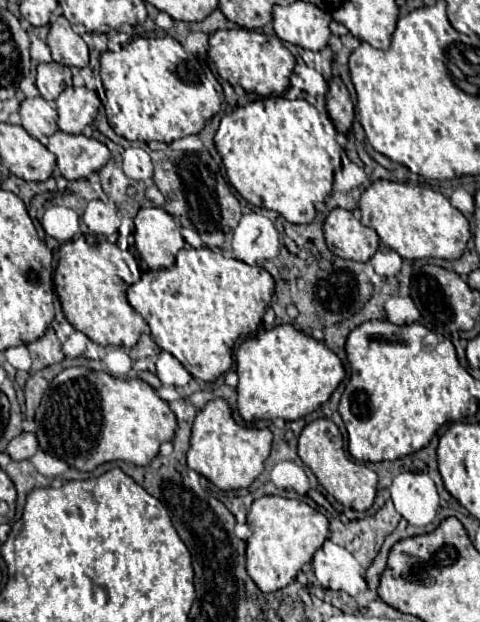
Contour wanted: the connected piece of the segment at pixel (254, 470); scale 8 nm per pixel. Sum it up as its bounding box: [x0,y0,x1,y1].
[187,399,271,491]

